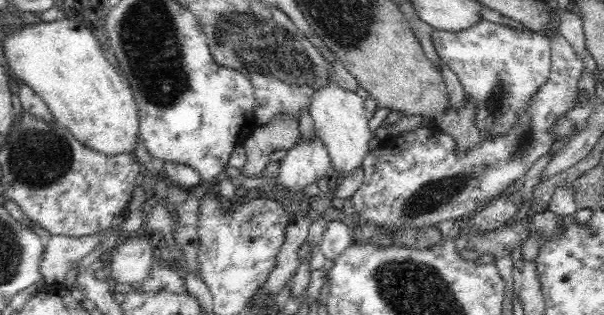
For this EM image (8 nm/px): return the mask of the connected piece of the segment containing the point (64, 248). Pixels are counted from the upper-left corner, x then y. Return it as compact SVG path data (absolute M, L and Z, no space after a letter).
M110 231L80 237L51 236L50 240L45 241L44 255L39 265L43 281L46 284L62 284L72 265L102 245L106 237L110 237Z

